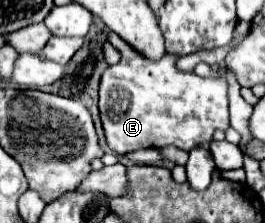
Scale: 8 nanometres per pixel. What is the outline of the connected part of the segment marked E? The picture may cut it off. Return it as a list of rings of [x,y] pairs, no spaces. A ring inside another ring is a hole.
[[[108,31],[108,41],[122,53],[120,63],[110,65],[100,81],[100,117],[108,147],[118,155],[128,155],[144,147],[174,145],[184,151],[208,145],[216,129],[230,127],[228,117],[228,79],[198,77],[194,71],[180,71],[174,53],[164,53],[162,59],[150,61],[140,51],[130,47],[116,33]]]

